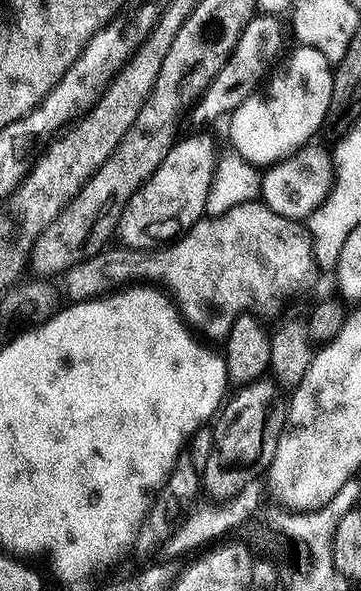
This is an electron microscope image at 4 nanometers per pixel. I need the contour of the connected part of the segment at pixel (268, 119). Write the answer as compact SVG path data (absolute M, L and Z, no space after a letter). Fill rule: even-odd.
M300 44L296 48L288 55L287 62L283 66L280 64L266 78L262 88L250 93L229 115L231 126L228 127L227 133L231 136L230 148L253 166L270 167L275 162L284 161L289 155L296 153L300 147L314 138L311 137L314 133L318 134L322 130L323 120L329 111L333 95L333 65L311 46Z

